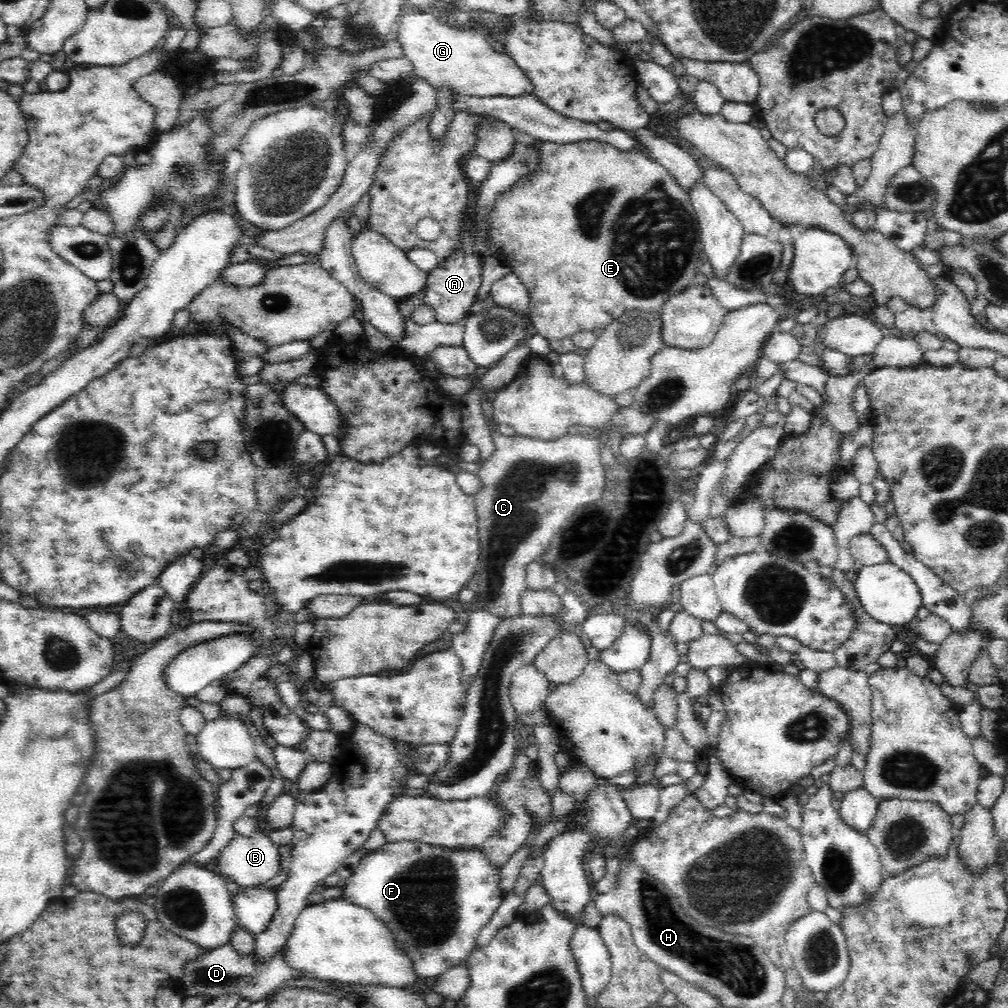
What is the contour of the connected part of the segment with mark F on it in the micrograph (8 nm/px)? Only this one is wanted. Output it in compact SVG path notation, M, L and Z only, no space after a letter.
M422 842L387 843L381 850L366 853L354 874L345 880L342 898L370 910L374 917L390 928L398 948L411 958L418 978L436 980L448 968L458 966L470 956L476 947L479 932L502 904L504 895L500 891L500 870L490 865L480 848L448 851Z

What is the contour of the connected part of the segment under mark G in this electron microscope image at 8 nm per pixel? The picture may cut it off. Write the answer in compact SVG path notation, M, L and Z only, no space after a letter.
M436 11L406 13L396 23L398 28L396 28L395 39L399 40L402 45L403 56L410 60L412 66L414 66L412 72L402 74L400 81L403 86L411 87L415 81L423 78L435 89L447 86L447 88L453 88L456 92L468 96L522 96L534 93L532 81L510 55L492 49L492 46L488 43L488 38L484 38L480 32L475 32L472 29L462 30L453 22L440 24L436 21L436 16Z

